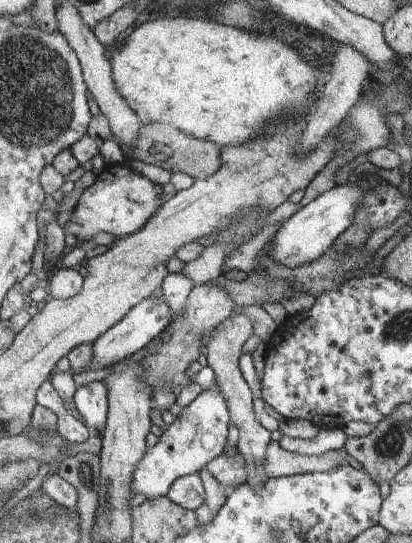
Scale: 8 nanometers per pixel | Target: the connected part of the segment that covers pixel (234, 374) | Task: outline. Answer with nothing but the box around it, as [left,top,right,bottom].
[204,313,271,490]

